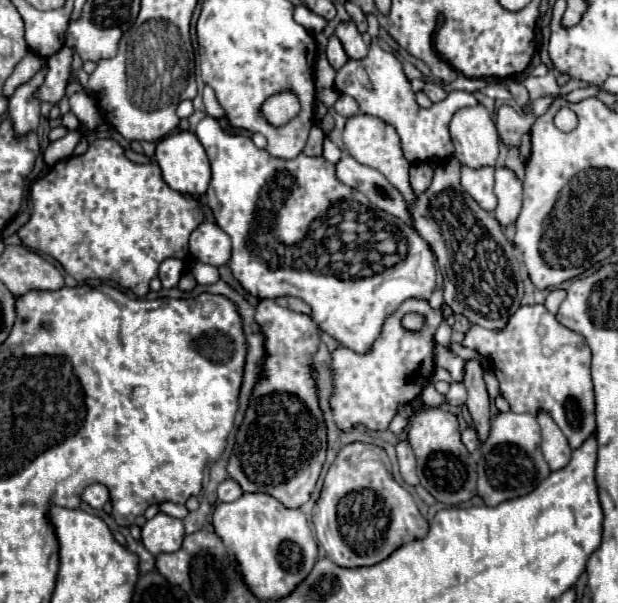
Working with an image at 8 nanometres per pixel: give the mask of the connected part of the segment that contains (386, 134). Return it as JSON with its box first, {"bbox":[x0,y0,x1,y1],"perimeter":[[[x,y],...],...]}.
{"bbox":[343,114,415,204],"perimeter":[[[357,114],[357,116],[349,118],[347,124],[345,124],[343,144],[345,144],[347,152],[359,164],[365,164],[369,168],[379,170],[403,194],[403,198],[409,204],[415,202],[415,194],[409,186],[409,168],[411,168],[411,164],[405,160],[403,150],[401,150],[401,142],[399,142],[399,134],[395,134],[395,128],[389,122],[383,122],[381,118],[371,118],[369,114]]]}

